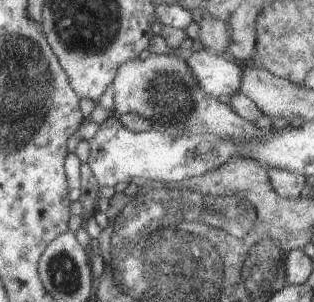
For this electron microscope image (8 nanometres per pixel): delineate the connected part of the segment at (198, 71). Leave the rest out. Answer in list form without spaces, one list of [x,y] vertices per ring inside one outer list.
[[[205,49],[196,53],[187,53],[185,61],[197,85],[207,95],[228,100],[239,92],[243,69],[238,61]]]

